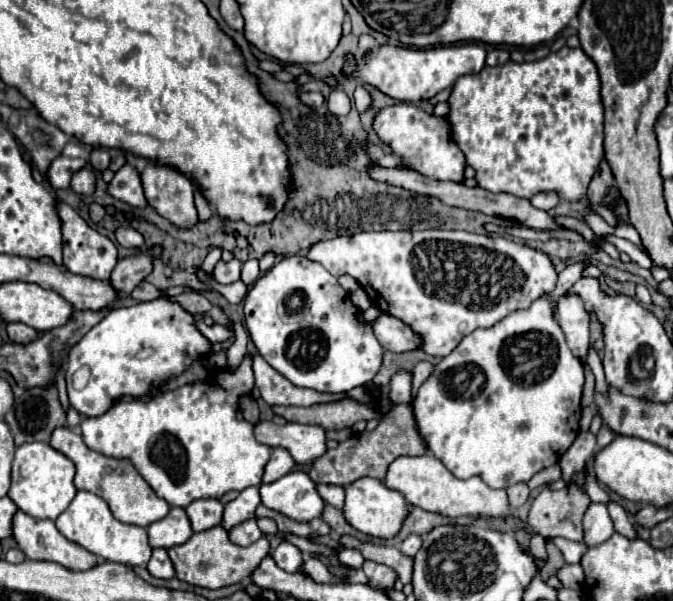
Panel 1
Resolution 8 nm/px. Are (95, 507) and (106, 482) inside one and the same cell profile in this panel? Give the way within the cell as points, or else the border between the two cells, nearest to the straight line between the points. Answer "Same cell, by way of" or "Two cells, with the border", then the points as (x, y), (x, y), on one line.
Two cells, with the border (78, 491), (86, 490), (103, 498), (117, 520), (125, 524), (142, 526), (147, 529)

